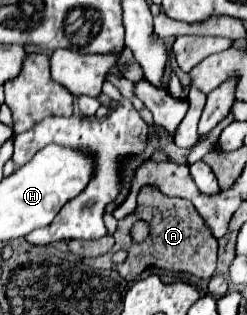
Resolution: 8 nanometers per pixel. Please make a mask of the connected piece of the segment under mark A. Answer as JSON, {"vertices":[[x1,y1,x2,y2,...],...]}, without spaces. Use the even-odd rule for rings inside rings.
{"vertices":[[144,188,140,198,138,198,138,212,120,220,118,228,114,232,116,244,114,248,98,258,92,258,88,262,90,268,96,270,116,270,124,280,136,280,146,268,164,268,164,270,174,270,174,272,186,272,192,274,196,278,212,278,214,270,216,270,216,252,218,252,218,244,212,238,212,234,208,232,208,228,204,226,202,218,198,216,196,208,182,198,168,198,164,196,160,190,156,188],[134,220,144,220,150,226,150,234,144,242,134,242,130,238,130,228,134,226],[116,250,128,250,128,258,124,260,124,264,116,264,112,262,112,254]]}

